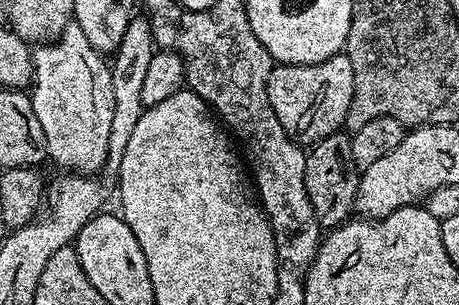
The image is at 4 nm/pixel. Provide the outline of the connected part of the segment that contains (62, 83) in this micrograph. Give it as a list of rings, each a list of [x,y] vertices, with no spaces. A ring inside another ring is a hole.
[[[75,23],[64,28],[55,39],[49,40],[47,43],[37,44],[32,49],[32,83],[30,86],[30,96],[32,98],[32,106],[34,107],[34,115],[38,115],[38,123],[42,123],[42,135],[46,135],[48,157],[54,164],[61,165],[61,170],[81,175],[96,175],[103,170],[104,164],[108,162],[110,123],[114,119],[114,87],[110,83],[111,74],[112,71],[105,54],[98,52],[94,47],[90,47],[90,39],[86,39],[82,27],[78,27]]]

